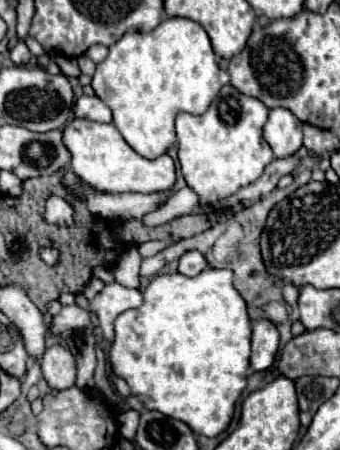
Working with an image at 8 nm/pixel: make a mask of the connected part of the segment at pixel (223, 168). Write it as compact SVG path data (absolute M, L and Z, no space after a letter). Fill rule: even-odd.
M224 85L206 113L194 117L180 113L176 117L178 161L188 187L200 197L200 205L214 205L240 187L254 183L264 167L274 159L272 149L262 139L262 127L268 119L268 109L248 95L240 95L234 87Z

